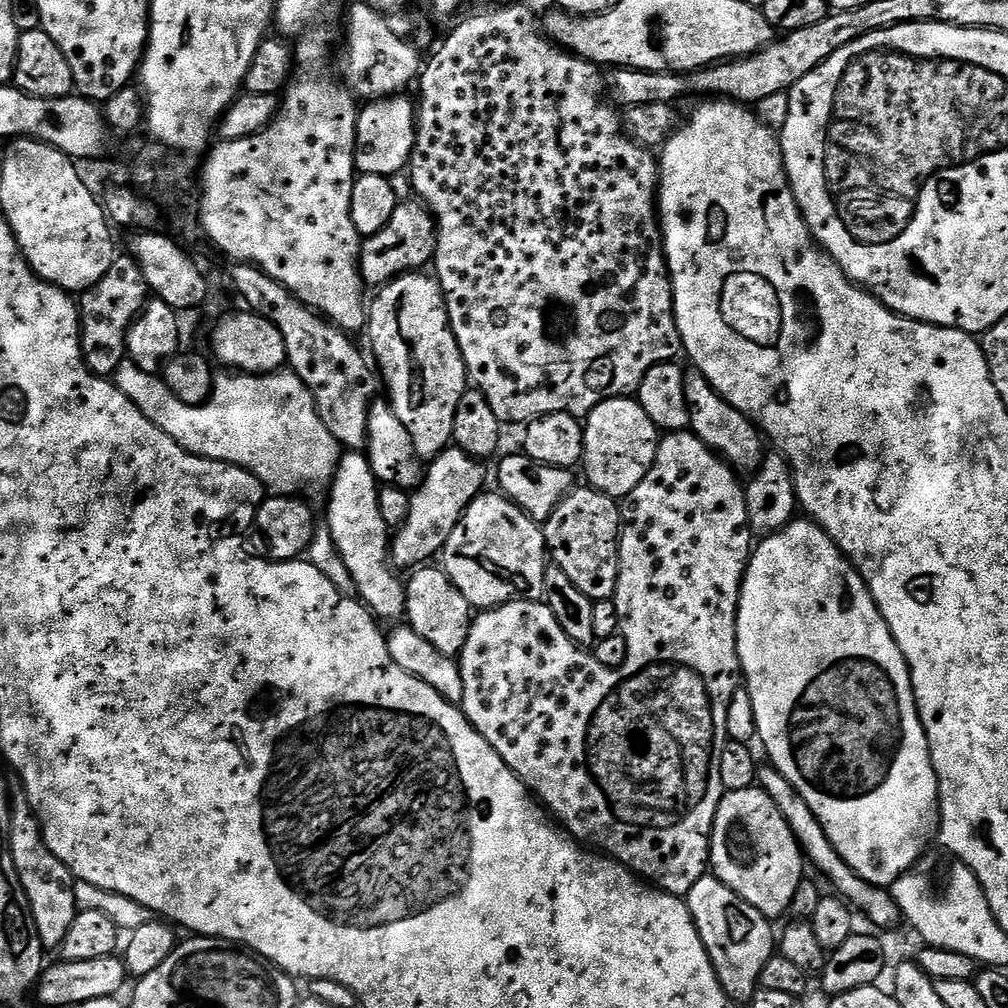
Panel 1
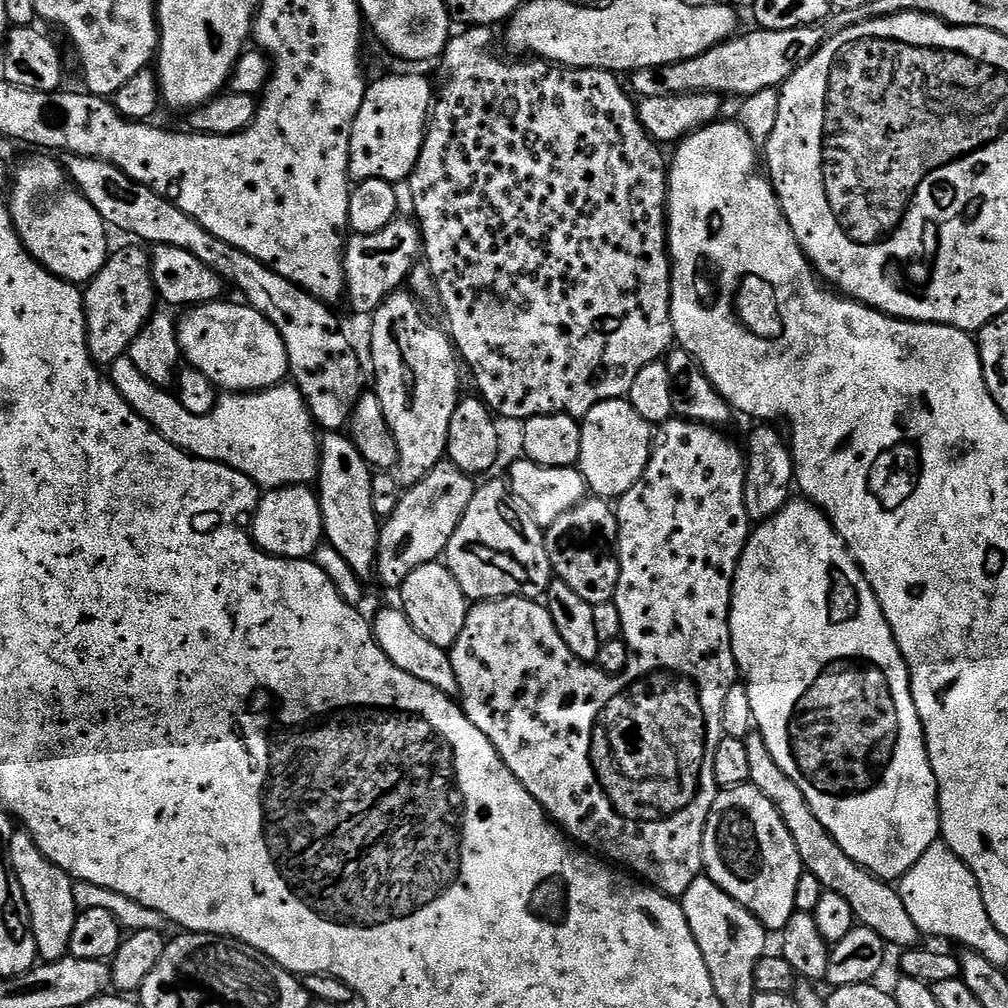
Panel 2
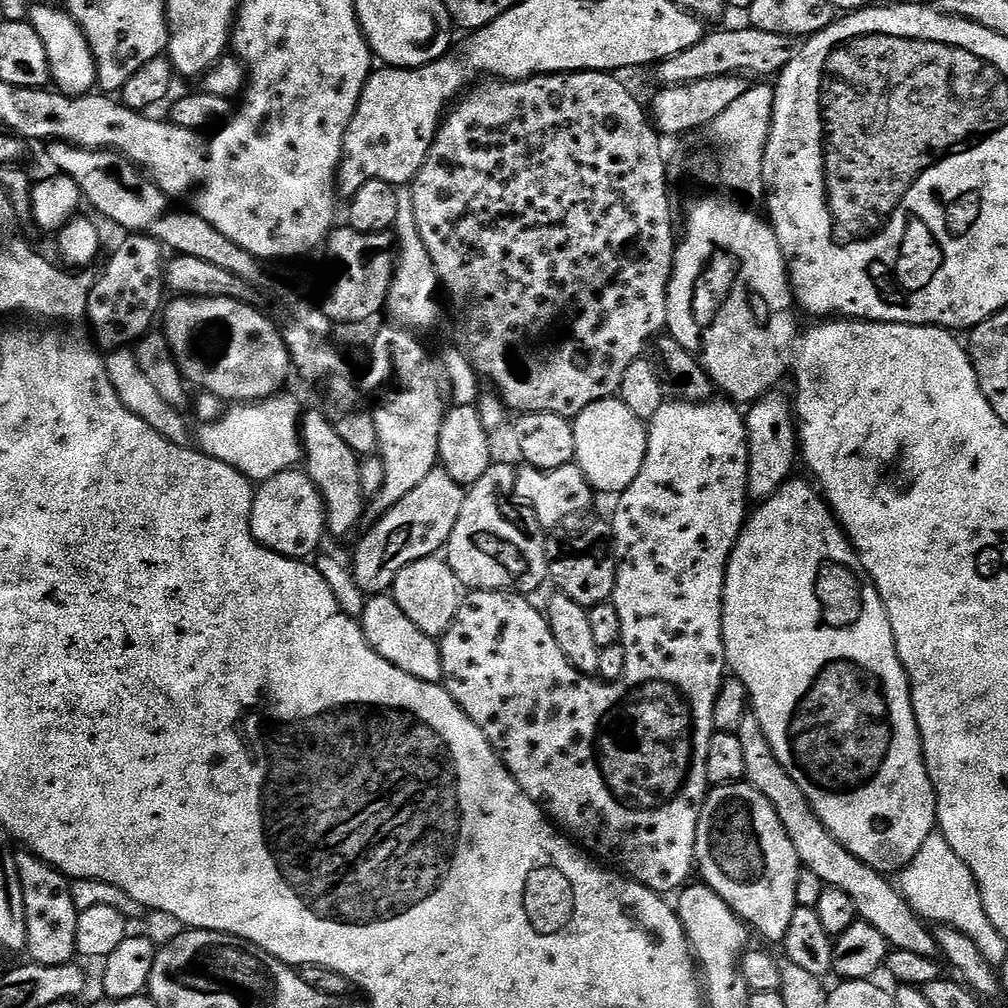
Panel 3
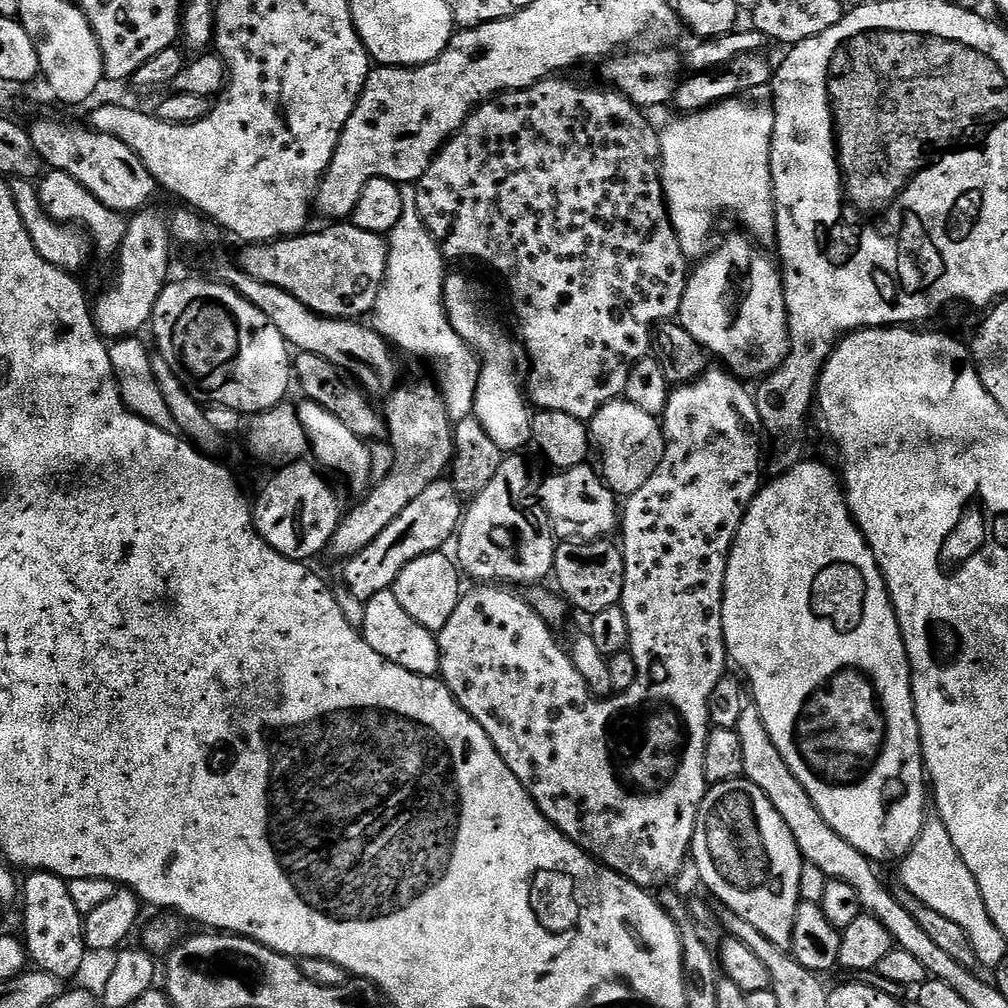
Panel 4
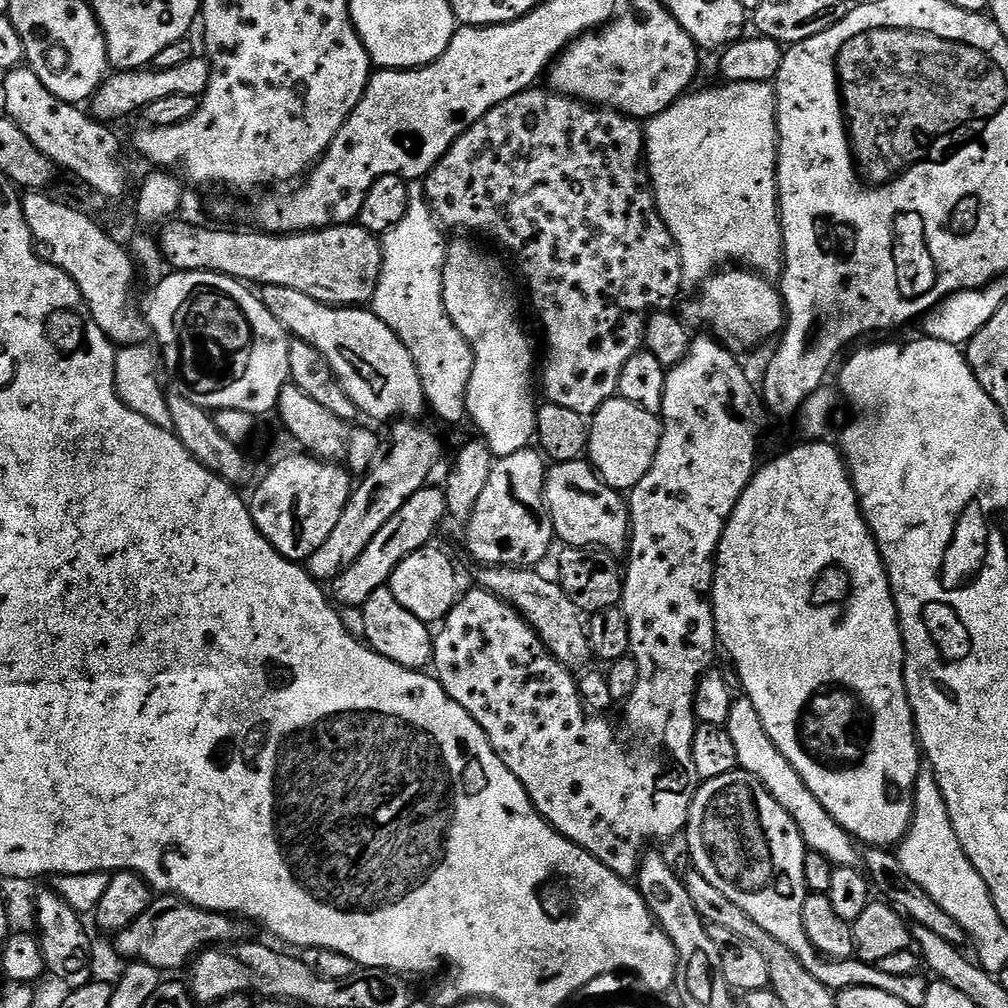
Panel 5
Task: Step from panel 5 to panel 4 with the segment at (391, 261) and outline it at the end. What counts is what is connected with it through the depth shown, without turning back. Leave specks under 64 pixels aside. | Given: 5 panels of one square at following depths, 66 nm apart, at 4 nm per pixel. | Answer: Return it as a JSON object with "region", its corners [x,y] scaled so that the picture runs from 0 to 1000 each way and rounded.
{"region":[[[405,188],[401,192],[401,207],[399,216],[395,216],[395,224],[391,224],[389,230],[384,231],[385,259],[383,260],[383,272],[379,280],[379,288],[375,292],[375,300],[371,307],[371,324],[386,342],[398,345],[417,357],[422,357],[429,364],[431,380],[437,386],[437,393],[444,408],[445,417],[465,416],[471,407],[471,389],[474,387],[474,377],[477,365],[477,354],[470,345],[463,341],[447,323],[446,315],[440,307],[439,286],[442,275],[442,259],[437,251],[437,243],[432,236],[425,231],[419,216],[413,207],[413,191]]]}

